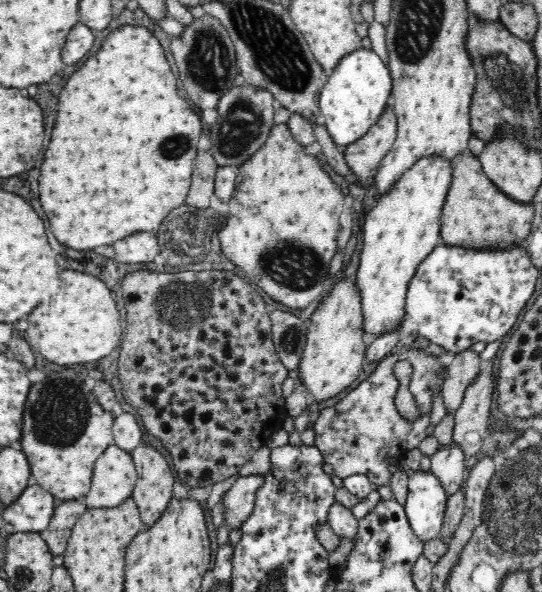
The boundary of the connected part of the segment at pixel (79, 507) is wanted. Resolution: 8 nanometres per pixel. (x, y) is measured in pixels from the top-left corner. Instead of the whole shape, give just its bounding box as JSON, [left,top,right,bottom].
[40,500,88,556]

